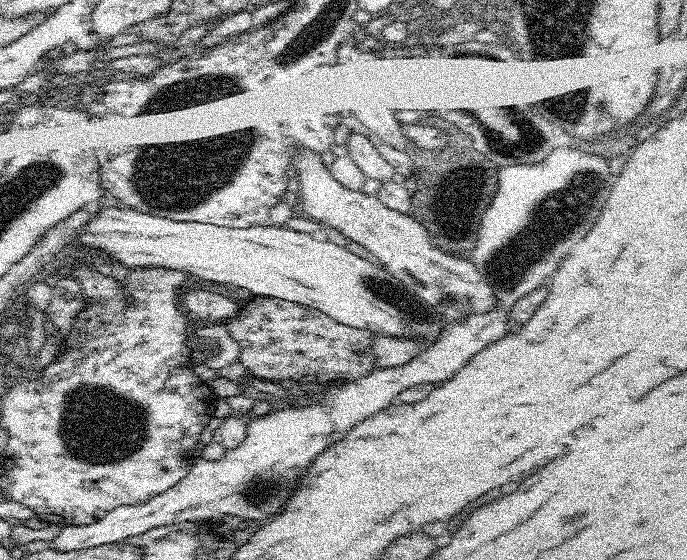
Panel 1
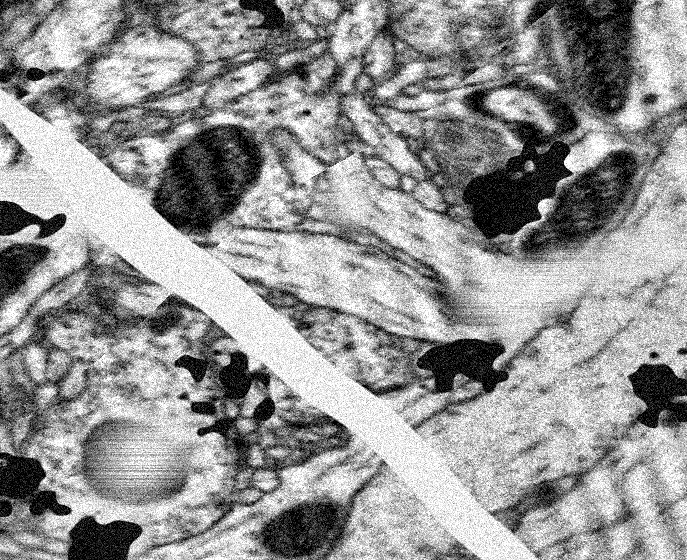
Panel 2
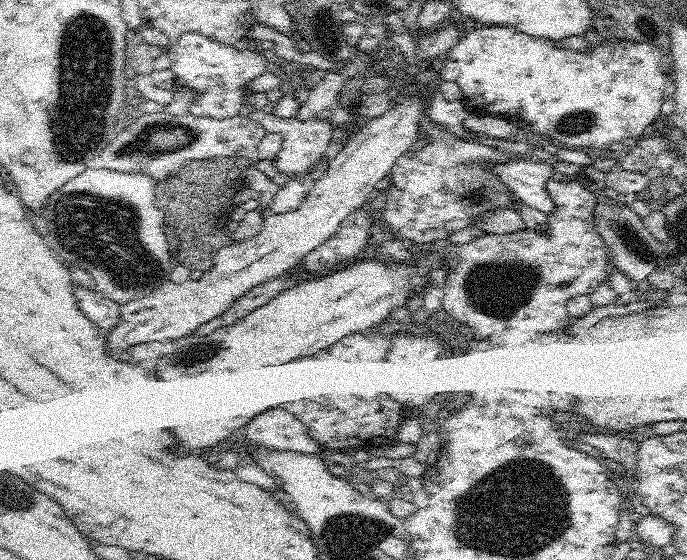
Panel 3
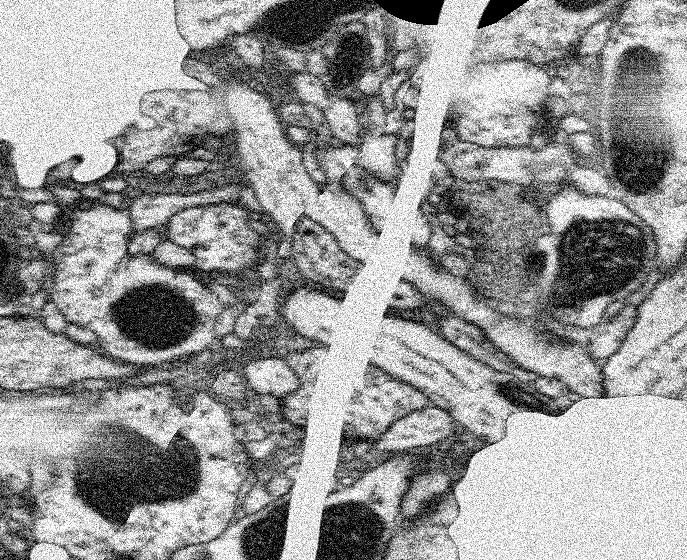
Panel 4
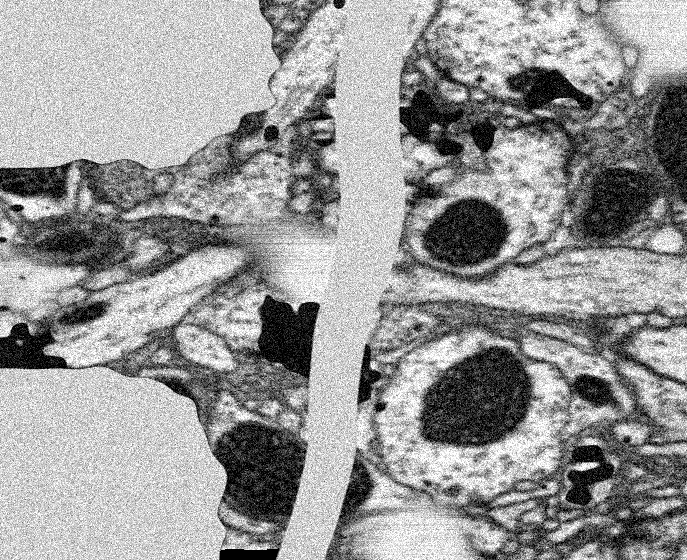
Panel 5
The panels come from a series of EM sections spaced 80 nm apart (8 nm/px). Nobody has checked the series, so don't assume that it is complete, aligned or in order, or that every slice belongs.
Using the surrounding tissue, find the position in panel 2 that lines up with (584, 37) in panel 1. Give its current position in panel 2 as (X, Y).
(622, 41)

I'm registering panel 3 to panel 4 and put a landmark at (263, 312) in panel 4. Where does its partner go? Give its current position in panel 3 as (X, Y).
(403, 301)

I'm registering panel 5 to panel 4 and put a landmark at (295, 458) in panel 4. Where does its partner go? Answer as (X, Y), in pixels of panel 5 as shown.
(286, 388)

